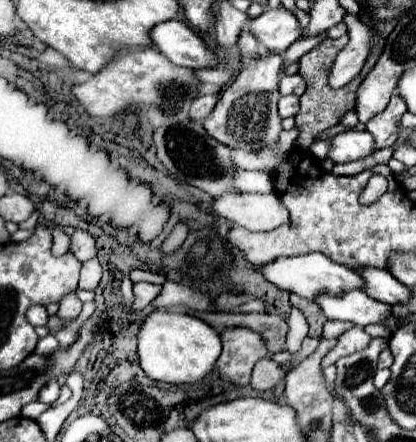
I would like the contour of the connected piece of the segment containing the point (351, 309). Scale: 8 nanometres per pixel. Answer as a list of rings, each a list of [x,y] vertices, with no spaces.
[[[353,290],[343,296],[321,294],[315,298],[315,302],[321,306],[321,310],[325,312],[327,318],[347,320],[347,322],[353,322],[361,328],[365,328],[369,324],[379,324],[379,322],[385,322],[387,318],[391,318],[389,304],[383,304],[375,298],[369,298],[361,290]]]

